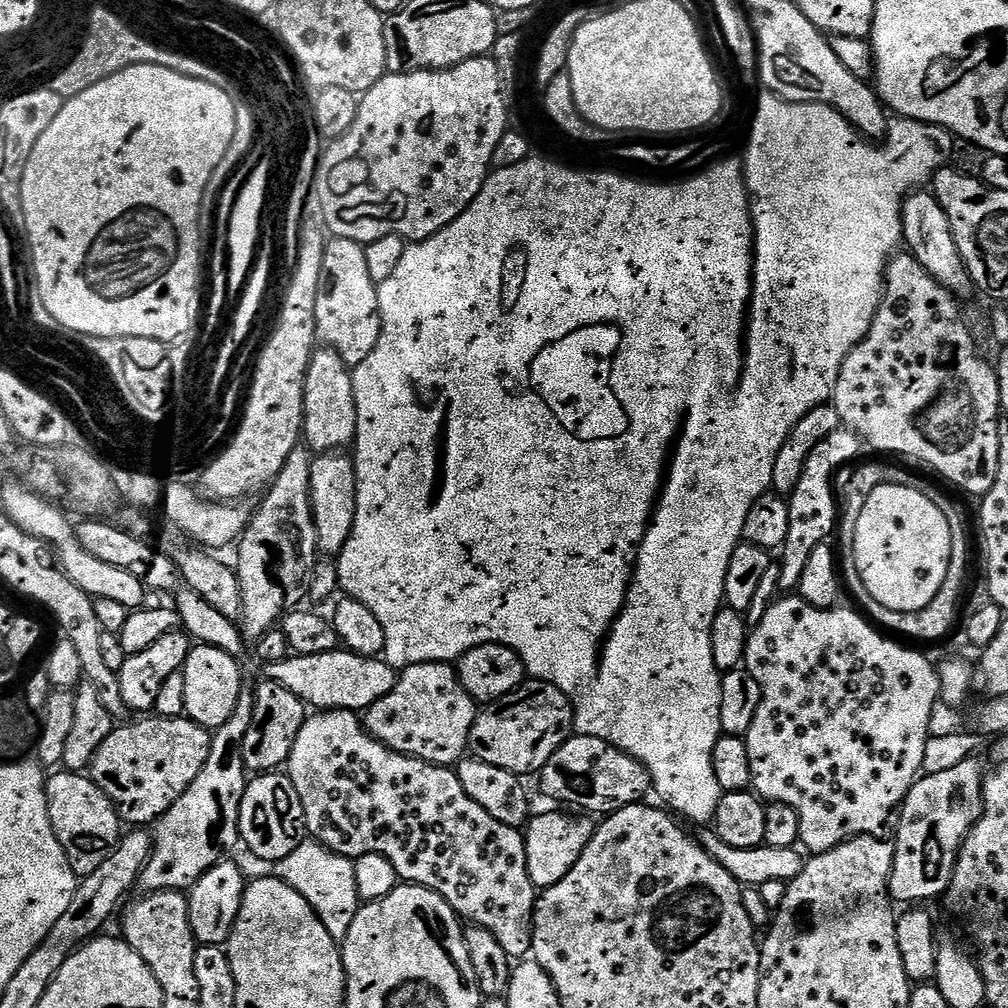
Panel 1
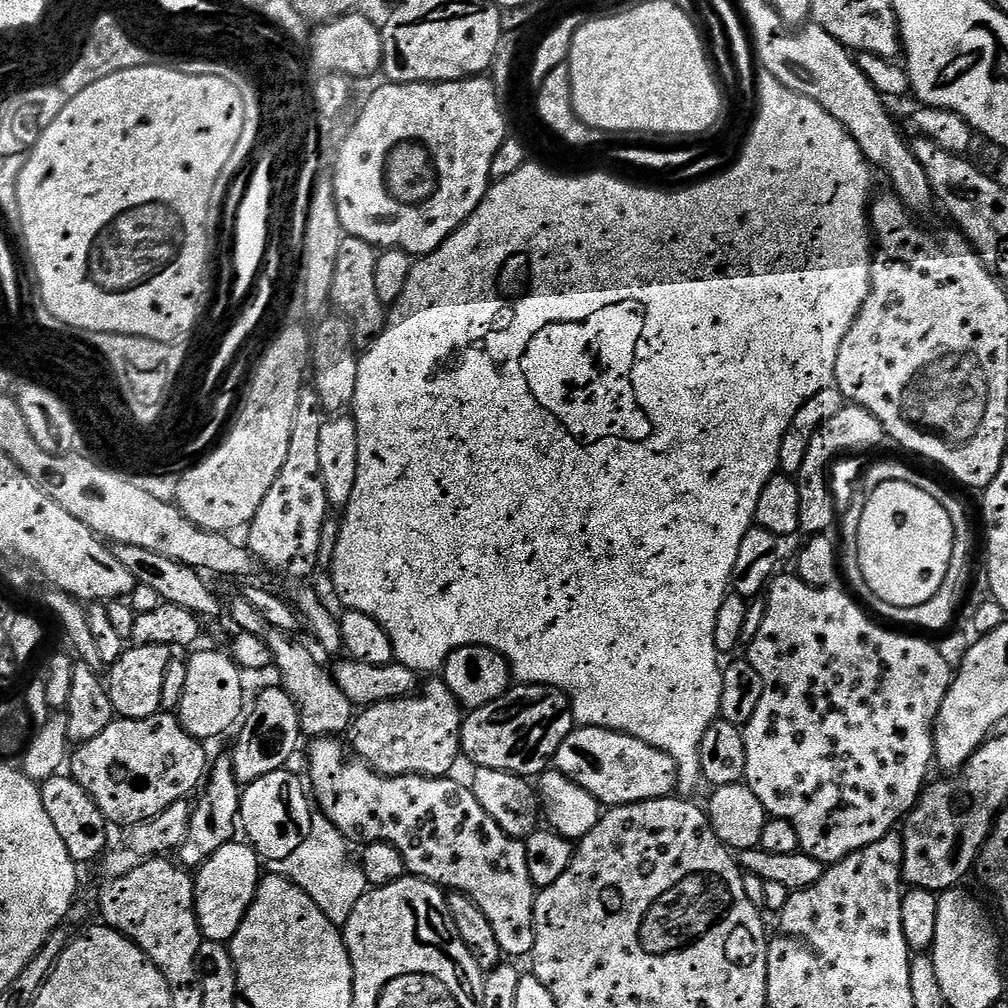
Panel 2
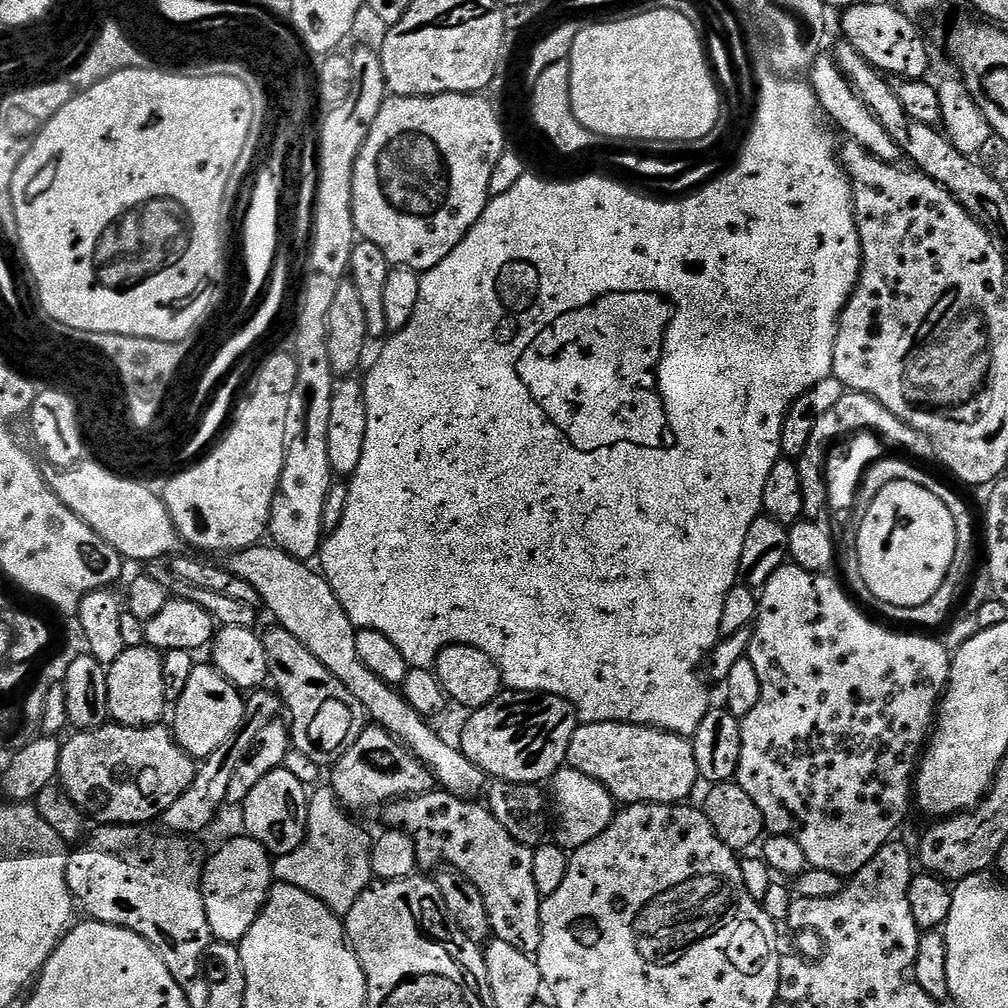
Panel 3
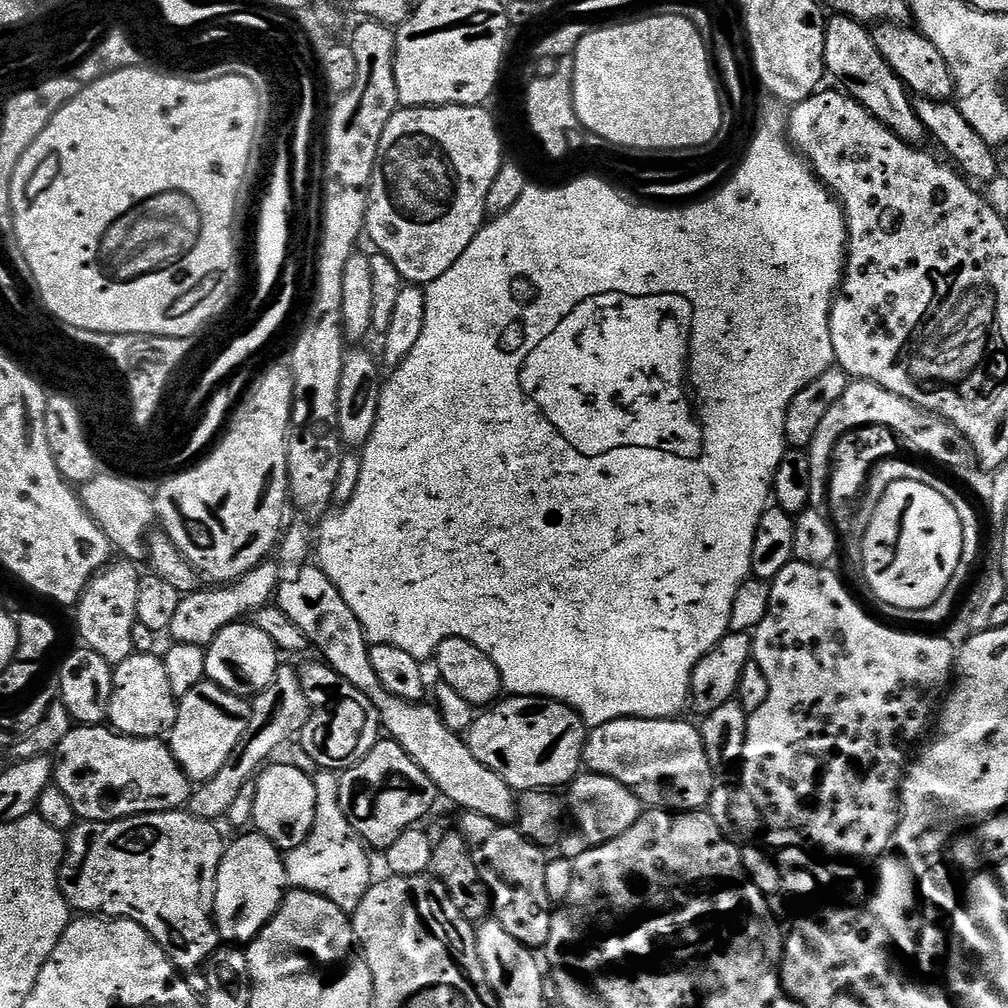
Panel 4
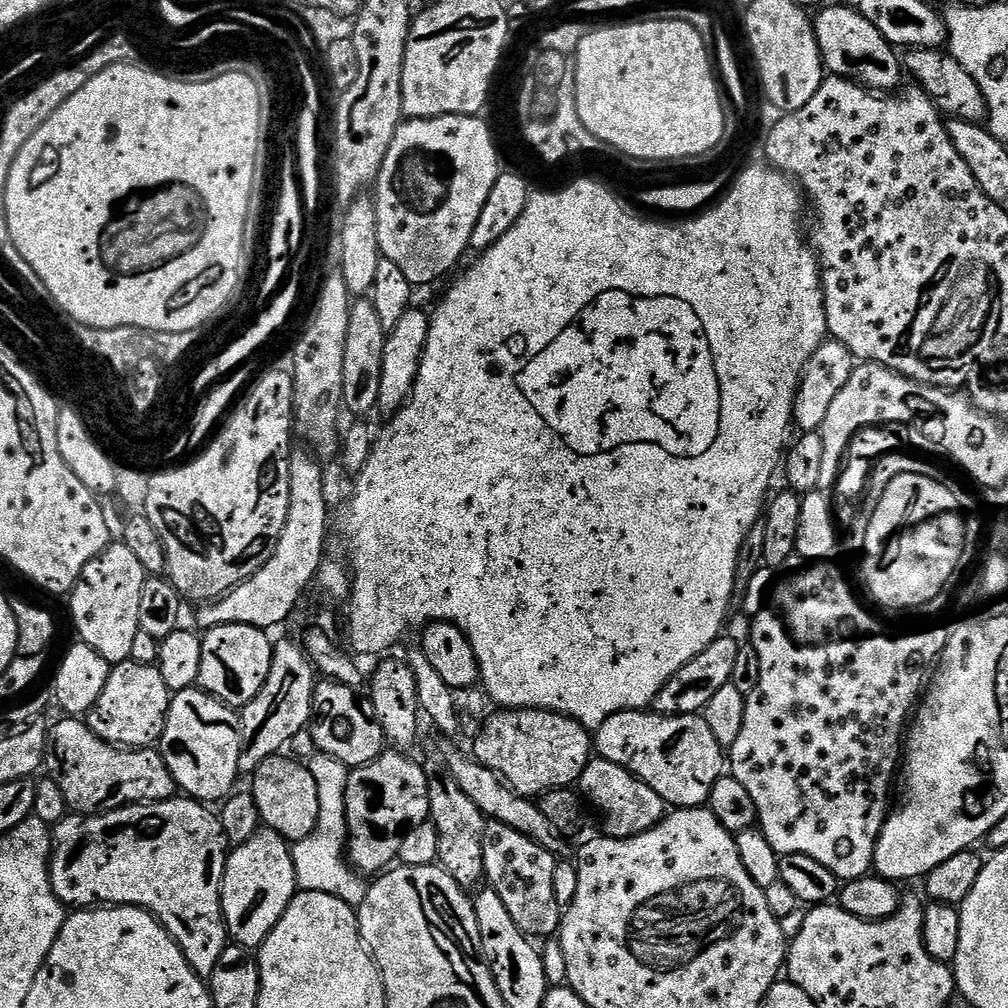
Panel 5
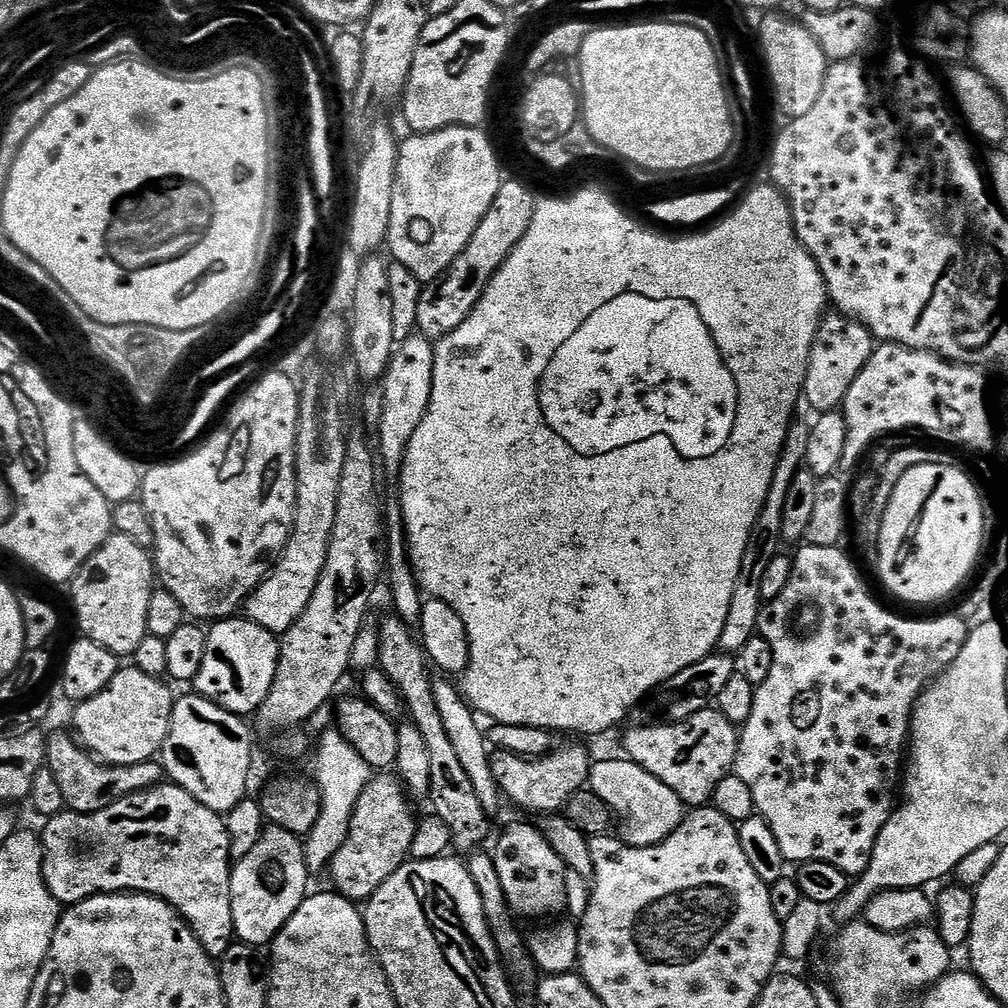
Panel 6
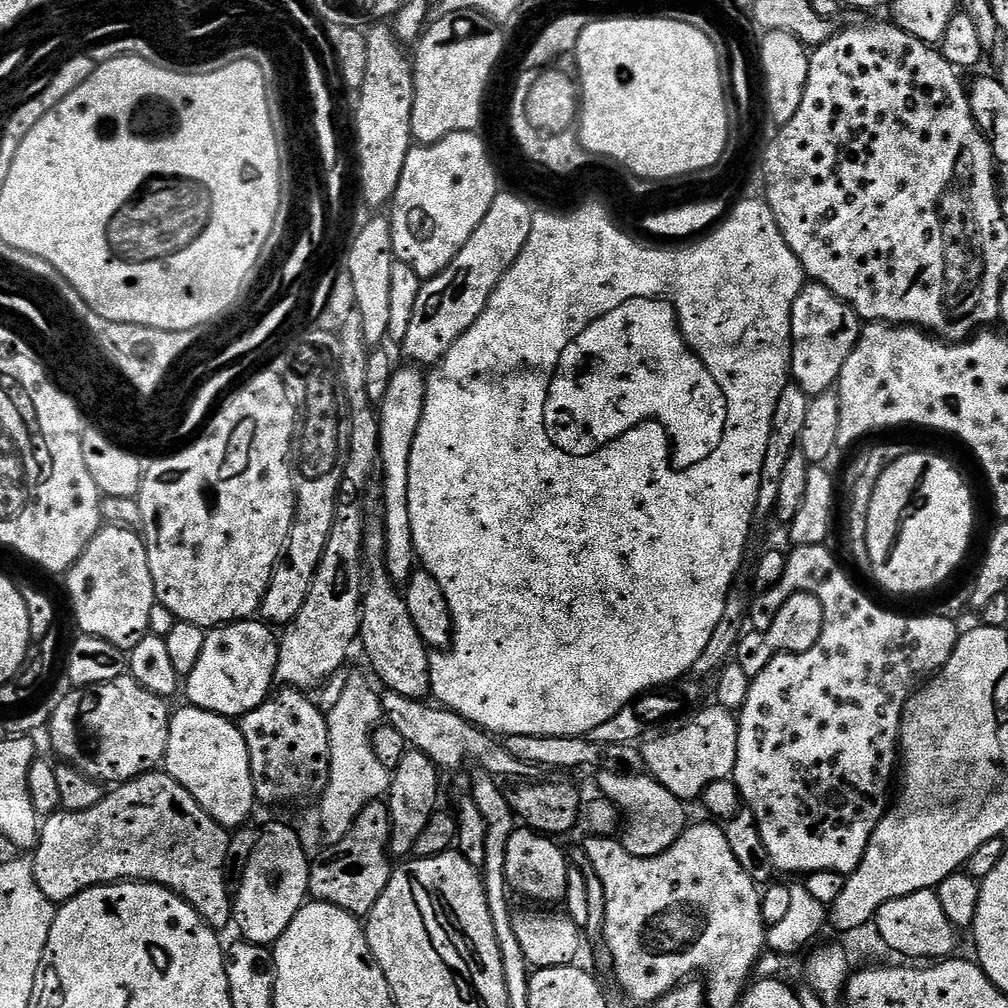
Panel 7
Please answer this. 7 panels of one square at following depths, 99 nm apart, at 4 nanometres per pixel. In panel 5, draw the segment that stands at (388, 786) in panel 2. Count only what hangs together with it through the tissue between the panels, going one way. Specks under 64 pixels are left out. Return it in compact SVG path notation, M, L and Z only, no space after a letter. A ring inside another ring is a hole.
M496 824L494 830L496 832L487 833L484 842L484 874L487 883L498 894L498 898L502 898L506 910L510 910L510 918L514 918L518 930L522 930L525 936L555 937L562 919L562 905L558 898L554 898L557 857L510 826Z

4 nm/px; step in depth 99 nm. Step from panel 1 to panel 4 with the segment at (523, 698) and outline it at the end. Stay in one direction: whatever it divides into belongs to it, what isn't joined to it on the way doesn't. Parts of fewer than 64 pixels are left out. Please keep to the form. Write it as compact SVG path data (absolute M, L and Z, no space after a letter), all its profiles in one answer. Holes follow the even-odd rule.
M505 695L491 706L485 707L475 717L466 731L468 748L494 774L498 774L517 793L529 792L535 788L560 790L572 783L582 771L586 725L573 708L545 696Z

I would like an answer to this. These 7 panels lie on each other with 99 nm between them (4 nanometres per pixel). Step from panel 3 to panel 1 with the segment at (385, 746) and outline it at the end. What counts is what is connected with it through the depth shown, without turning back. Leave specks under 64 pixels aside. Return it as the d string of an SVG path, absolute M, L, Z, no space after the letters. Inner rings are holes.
M451 663L415 664L403 669L397 675L394 688L363 713L362 723L374 739L385 744L390 750L407 756L416 756L419 760L425 760L431 764L456 766L465 759L469 751L468 739L476 721L477 711L476 701L470 698L470 694L466 694L460 676Z

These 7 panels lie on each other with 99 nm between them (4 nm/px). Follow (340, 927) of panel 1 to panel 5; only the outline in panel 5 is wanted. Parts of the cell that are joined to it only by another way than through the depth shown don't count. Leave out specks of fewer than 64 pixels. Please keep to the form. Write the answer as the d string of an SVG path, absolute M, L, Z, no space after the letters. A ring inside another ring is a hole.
M323 754L312 756L306 765L317 782L320 809L316 828L306 838L296 842L292 848L292 861L296 867L296 887L305 892L334 894L334 898L342 898L342 902L359 906L366 898L368 884L361 873L346 863L348 846L346 786L350 769L332 756Z

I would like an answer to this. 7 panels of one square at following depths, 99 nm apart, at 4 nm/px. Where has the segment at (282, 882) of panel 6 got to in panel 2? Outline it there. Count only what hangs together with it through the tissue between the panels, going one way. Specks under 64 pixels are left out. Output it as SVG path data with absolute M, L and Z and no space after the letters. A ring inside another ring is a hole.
M233 842L222 846L218 850L214 850L214 854L200 865L194 876L196 881L196 917L198 918L201 937L205 941L222 945L227 945L232 941L238 926L242 926L242 918L246 918L246 914L254 902L254 894L262 879L260 866L262 866L260 855L248 842L242 842L242 844Z

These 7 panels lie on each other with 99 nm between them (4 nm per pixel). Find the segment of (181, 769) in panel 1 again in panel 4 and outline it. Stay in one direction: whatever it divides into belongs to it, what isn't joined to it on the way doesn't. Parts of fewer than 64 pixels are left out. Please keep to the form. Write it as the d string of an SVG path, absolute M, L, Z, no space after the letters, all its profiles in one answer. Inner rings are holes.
M108 726L70 728L54 751L54 787L70 798L70 806L81 821L180 810L194 791L193 781L180 769L163 739L121 736Z

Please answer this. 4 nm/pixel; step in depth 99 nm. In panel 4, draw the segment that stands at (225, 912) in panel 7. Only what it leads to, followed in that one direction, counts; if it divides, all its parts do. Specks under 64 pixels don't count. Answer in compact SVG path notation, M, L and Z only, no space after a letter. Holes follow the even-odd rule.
M173 810L170 812L147 812L141 816L123 816L120 820L85 820L77 823L75 827L67 833L66 851L64 860L60 863L60 888L64 891L64 896L68 899L69 909L78 911L80 914L99 914L104 918L115 918L118 920L133 920L138 922L146 931L154 938L154 942L158 942L158 946L162 946L162 950L170 958L170 962L182 974L187 974L186 979L189 986L192 987L197 994L207 993L208 978L202 971L196 972L200 968L200 964L207 965L210 960L210 953L221 947L222 941L220 932L216 928L214 910L214 898L216 897L216 878L215 875L208 874L204 876L204 868L214 870L220 865L220 860L224 856L226 840L220 837L220 832L216 829L217 825L211 820L203 820L194 815L191 810Z

